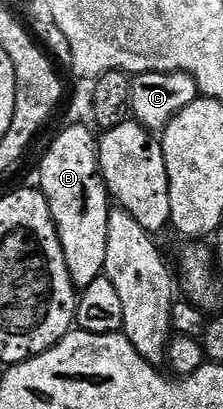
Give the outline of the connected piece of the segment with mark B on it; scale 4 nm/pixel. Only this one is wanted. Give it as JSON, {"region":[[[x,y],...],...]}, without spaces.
{"region":[[[68,126],[48,146],[40,162],[38,189],[50,204],[58,240],[66,256],[70,280],[78,288],[101,278],[106,264],[106,236],[110,195],[100,174],[100,151],[93,127]]]}

